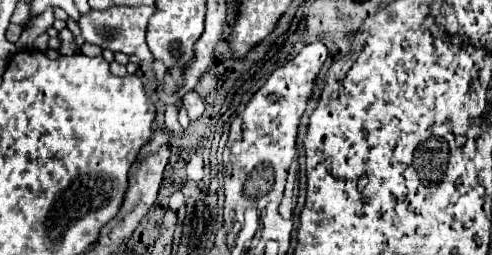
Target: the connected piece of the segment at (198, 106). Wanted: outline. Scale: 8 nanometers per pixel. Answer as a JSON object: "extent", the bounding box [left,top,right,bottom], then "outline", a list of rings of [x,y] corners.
{"extent":[182,92,204,120],"outline":[[[188,92],[188,96],[182,98],[182,104],[188,110],[190,120],[198,120],[202,116],[202,112],[204,112],[204,102],[198,96],[198,92]]]}

